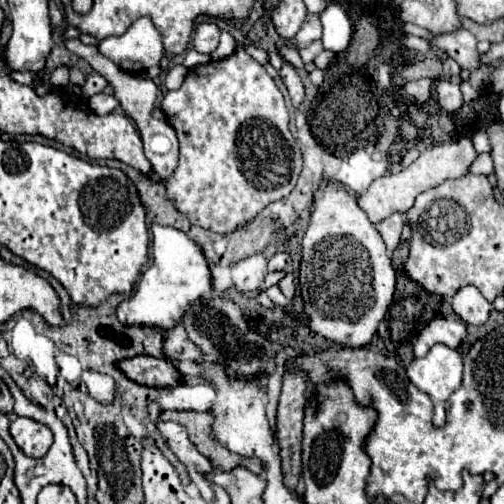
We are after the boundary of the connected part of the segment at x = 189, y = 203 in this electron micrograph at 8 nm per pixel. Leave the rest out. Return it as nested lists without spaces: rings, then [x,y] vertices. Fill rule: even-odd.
[[[237,46],[227,58],[191,68],[183,86],[165,94],[161,110],[179,138],[179,166],[173,176],[165,180],[167,196],[191,224],[221,234],[233,232],[269,202],[285,198],[297,184],[303,160],[299,146],[289,132],[289,114],[283,94],[265,68],[243,48]]]

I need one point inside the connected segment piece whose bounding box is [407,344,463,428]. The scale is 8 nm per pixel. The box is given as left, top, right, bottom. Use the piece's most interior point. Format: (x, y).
(438, 374)

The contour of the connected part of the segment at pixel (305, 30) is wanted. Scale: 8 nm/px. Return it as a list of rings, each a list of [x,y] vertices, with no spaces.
[[[307,12],[304,25],[296,34],[297,46],[308,46],[311,42],[320,39],[322,36],[322,27],[319,16],[313,12]]]

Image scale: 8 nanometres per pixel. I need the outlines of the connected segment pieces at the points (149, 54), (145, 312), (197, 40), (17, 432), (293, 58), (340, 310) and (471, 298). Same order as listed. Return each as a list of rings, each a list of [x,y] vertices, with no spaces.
[[[139,18],[123,36],[103,38],[97,48],[99,54],[131,74],[141,74],[163,58],[161,36],[149,18]]]
[[[151,224],[153,232],[153,264],[143,272],[131,298],[123,300],[117,308],[117,316],[125,324],[153,326],[171,330],[183,316],[189,302],[211,290],[211,272],[201,248],[177,228]]]
[[[199,24],[193,36],[193,48],[203,54],[211,54],[219,44],[219,28],[215,24]]]
[[[17,418],[11,422],[9,432],[15,440],[15,444],[27,454],[27,456],[45,456],[49,446],[53,444],[53,434],[47,426],[31,420],[31,418]]]
[[[279,44],[279,46],[277,46],[277,50],[279,50],[279,54],[281,54],[289,64],[293,64],[297,70],[299,70],[299,68],[303,68],[301,56],[297,54],[297,50],[295,50],[295,48],[291,48],[291,46],[287,46],[287,44]]]
[[[329,182],[323,190],[323,198],[315,200],[311,224],[307,234],[303,236],[303,262],[301,262],[301,298],[303,298],[303,312],[307,318],[309,328],[341,346],[349,348],[363,348],[369,346],[373,336],[377,334],[377,326],[385,320],[387,310],[393,302],[395,292],[395,270],[391,266],[391,258],[385,250],[385,242],[381,240],[375,226],[367,220],[365,212],[357,206],[355,198],[345,192],[335,182]]]
[[[463,286],[451,302],[455,314],[471,326],[481,326],[487,322],[489,312],[491,312],[491,304],[483,298],[483,294],[475,288],[475,286]]]

